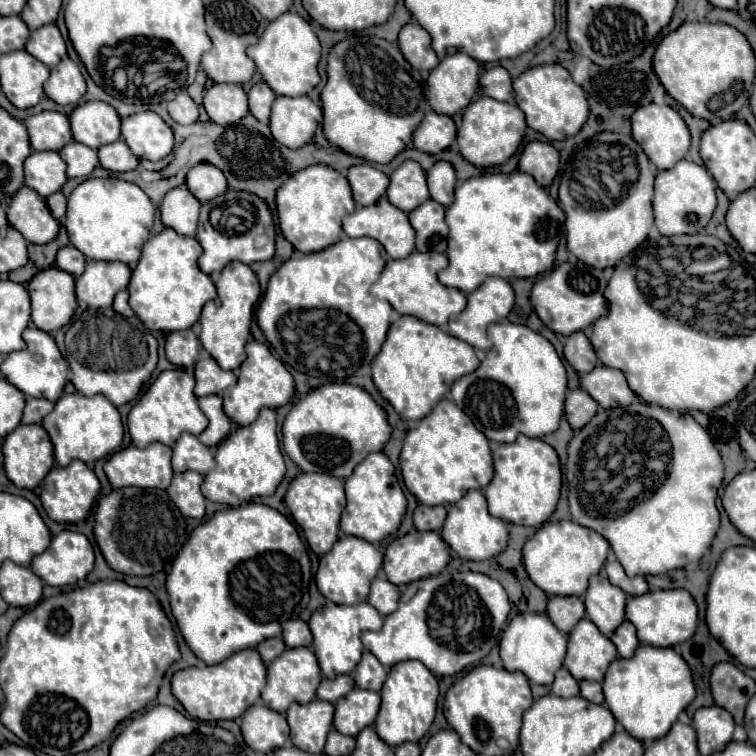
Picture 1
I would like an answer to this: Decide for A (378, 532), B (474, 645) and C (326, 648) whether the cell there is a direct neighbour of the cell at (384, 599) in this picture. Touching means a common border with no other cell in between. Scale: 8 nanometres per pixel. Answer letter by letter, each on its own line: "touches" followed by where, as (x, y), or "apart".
A: apart
B: touches (397, 603)
C: touches (375, 609)

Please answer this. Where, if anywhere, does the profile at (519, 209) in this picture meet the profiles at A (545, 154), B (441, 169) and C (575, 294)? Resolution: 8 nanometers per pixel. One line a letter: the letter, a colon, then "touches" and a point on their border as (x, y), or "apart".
A: touches (532, 178)
B: touches (453, 196)
C: touches (547, 272)

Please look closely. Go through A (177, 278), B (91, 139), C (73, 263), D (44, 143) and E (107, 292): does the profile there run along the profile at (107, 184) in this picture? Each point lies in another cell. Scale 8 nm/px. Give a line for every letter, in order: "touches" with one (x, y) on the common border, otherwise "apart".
A: touches (141, 251)
B: apart
C: touches (78, 250)
D: apart
E: touches (111, 260)

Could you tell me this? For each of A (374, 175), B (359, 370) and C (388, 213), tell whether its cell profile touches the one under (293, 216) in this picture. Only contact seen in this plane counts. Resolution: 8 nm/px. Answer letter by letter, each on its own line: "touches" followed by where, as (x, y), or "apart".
A: touches (351, 190)
B: touches (321, 249)
C: touches (342, 220)

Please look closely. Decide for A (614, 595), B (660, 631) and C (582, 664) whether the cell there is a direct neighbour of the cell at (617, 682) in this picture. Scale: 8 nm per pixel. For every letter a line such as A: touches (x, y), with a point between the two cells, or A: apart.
A: apart
B: touches (656, 646)
C: touches (607, 668)

